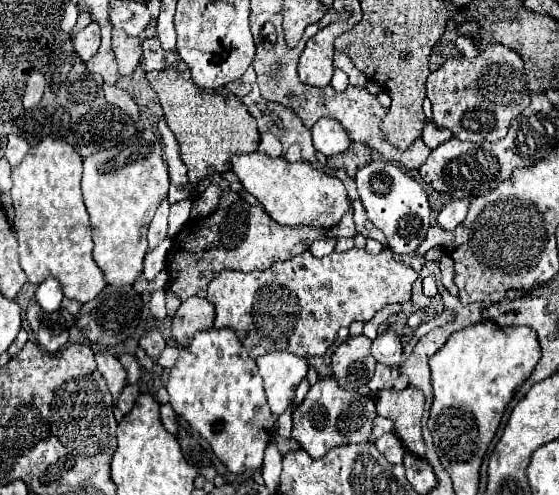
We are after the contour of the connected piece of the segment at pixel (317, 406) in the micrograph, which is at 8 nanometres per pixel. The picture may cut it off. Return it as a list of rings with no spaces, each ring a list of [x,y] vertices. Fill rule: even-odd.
[[[333,377],[319,379],[303,399],[303,403],[293,413],[293,433],[291,437],[313,457],[321,459],[333,447],[343,443],[367,443],[371,435],[373,419],[377,417],[375,403],[355,391],[339,389]]]

